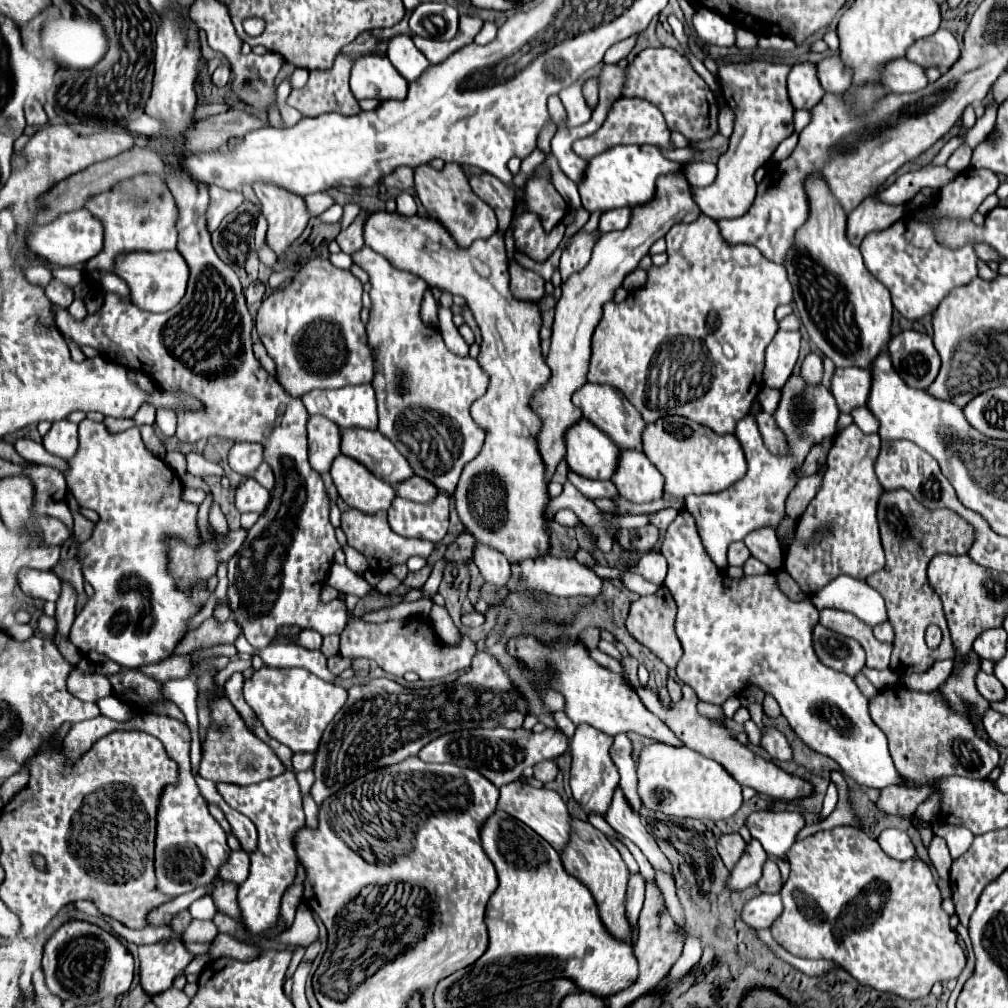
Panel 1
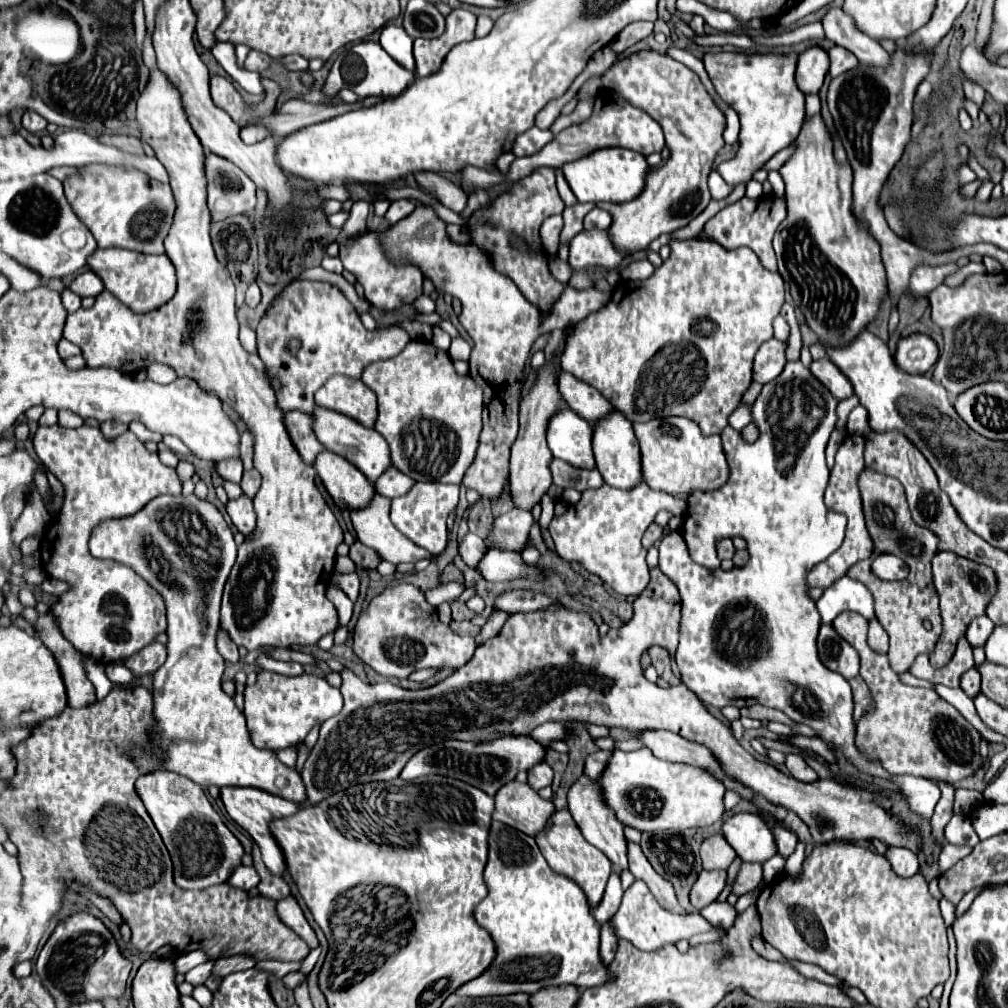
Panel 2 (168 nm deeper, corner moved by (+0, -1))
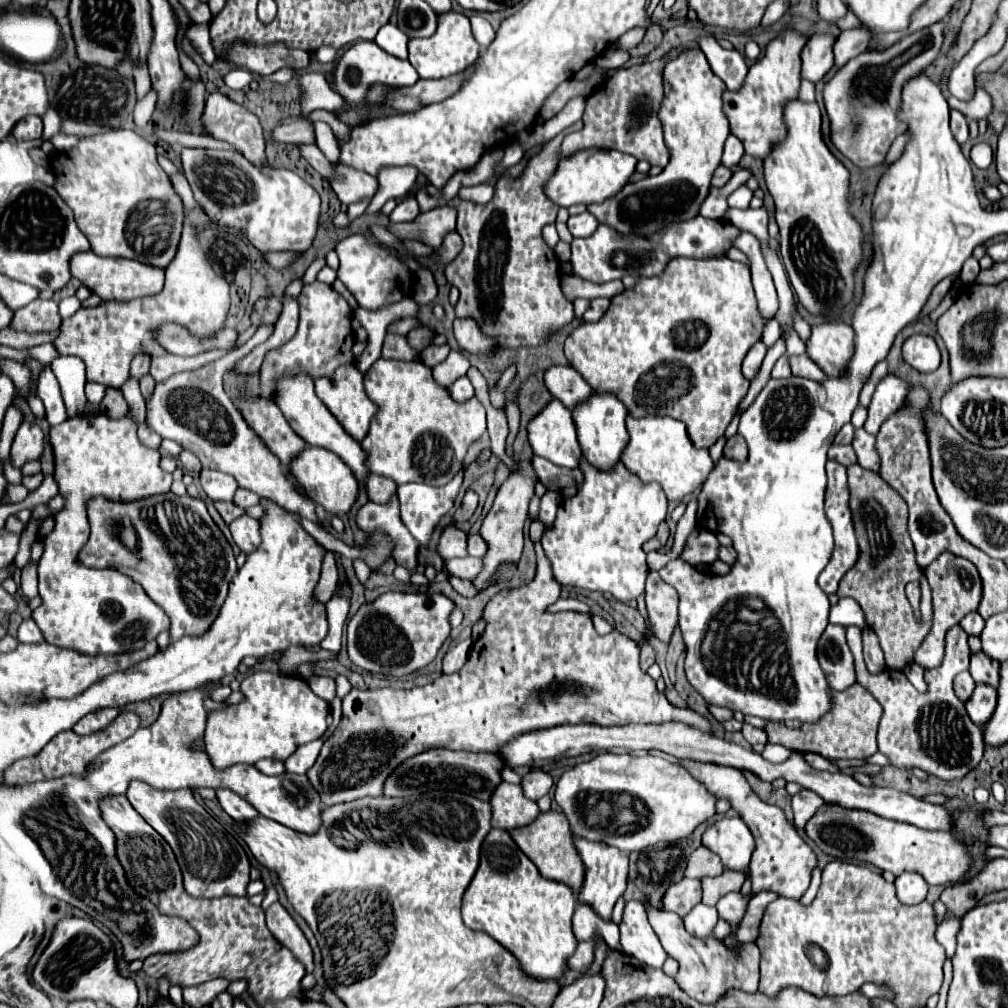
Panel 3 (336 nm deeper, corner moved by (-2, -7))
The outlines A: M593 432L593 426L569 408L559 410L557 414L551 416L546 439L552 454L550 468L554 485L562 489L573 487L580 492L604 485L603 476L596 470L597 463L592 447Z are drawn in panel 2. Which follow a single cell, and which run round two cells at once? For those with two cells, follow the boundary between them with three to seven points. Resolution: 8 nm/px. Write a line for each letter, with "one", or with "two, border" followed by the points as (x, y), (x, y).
A: two, border (552, 458), (560, 458), (577, 467), (595, 469)

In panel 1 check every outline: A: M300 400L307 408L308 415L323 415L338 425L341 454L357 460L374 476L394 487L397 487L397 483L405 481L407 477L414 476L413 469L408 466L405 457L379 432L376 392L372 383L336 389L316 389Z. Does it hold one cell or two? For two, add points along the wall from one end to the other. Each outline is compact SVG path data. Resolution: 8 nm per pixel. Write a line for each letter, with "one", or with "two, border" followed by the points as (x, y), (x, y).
A: two, border (338, 427), (356, 426), (377, 429)

